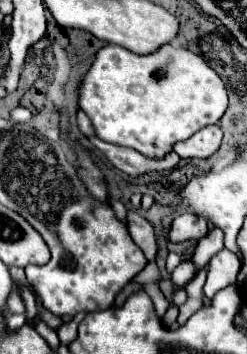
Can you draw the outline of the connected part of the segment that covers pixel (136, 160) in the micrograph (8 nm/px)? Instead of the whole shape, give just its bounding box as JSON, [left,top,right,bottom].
[90,137,180,177]

